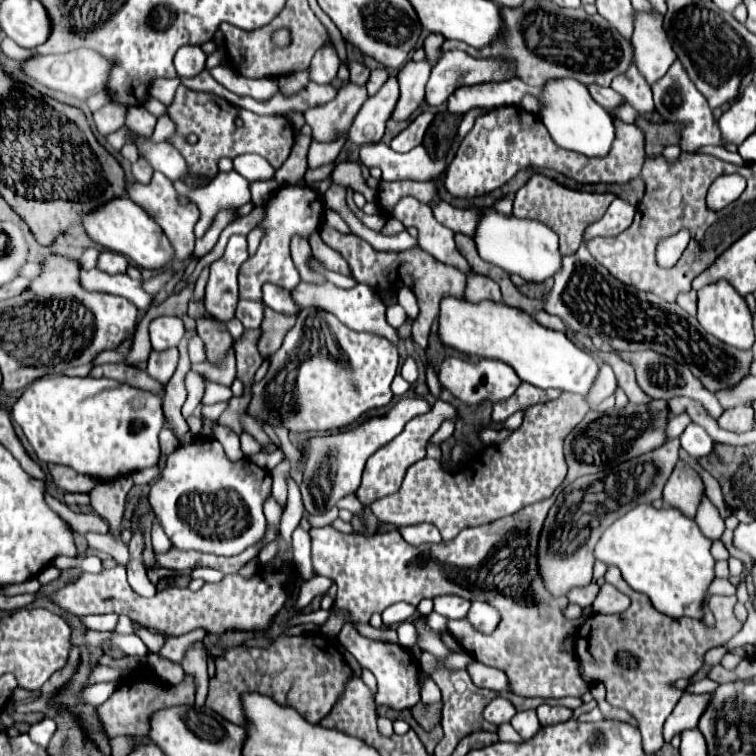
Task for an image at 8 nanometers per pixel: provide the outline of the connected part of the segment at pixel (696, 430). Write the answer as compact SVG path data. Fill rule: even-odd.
M689 423L687 429L681 435L681 447L695 459L701 459L705 455L711 453L713 449L713 439L709 437L709 433L697 425L697 423Z

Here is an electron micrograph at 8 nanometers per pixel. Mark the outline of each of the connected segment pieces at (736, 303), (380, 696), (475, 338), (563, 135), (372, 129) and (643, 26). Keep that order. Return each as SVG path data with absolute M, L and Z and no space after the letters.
M721 281L721 283L713 283L705 289L701 289L697 293L697 321L701 323L701 327L711 333L713 337L717 337L719 341L737 347L737 349L751 349L751 345L755 343L755 335L753 335L753 327L751 327L751 311L745 303L745 299L741 295L737 295L737 291L733 291L733 287L729 287L729 283Z
M347 625L347 627L341 629L339 641L363 667L367 667L375 675L377 679L375 703L387 705L391 709L411 709L415 703L419 703L421 697L419 697L419 681L417 681L417 663L413 661L413 657L399 645L371 641L363 637L353 625Z
M443 299L439 313L439 337L445 345L467 355L499 359L539 389L559 389L587 395L599 375L599 359L577 347L565 333L539 325L531 315L505 303L467 303L465 299Z
M561 79L545 85L545 99L539 99L541 111L539 117L549 129L553 141L569 151L577 151L587 157L605 157L609 155L615 139L615 123L605 107L593 101L587 87L573 79Z
M395 75L387 79L387 83L379 89L377 95L369 97L361 111L355 115L347 139L355 145L379 143L385 133L385 123L391 119L391 113L399 99L399 85Z
M639 13L635 15L635 63L645 81L653 85L667 73L671 63L677 59L673 55L671 43L663 31L663 15L659 13Z

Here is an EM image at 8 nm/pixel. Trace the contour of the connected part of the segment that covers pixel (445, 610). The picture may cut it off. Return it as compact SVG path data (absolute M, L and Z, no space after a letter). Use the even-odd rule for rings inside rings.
M441 595L433 599L433 603L435 603L435 611L447 619L463 619L471 607L467 599L461 599L455 595Z

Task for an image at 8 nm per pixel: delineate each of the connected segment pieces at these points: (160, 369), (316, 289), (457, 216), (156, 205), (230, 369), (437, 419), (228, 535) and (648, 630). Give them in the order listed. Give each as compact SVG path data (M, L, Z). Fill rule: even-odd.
M173 349L173 351L163 351L163 353L157 353L157 351L151 351L149 355L149 363L147 363L147 373L149 377L153 377L155 381L159 383L167 383L177 367L177 359L179 359L179 351Z
M299 283L293 291L291 291L293 301L303 309L303 307L321 307L331 311L333 315L337 315L349 329L355 331L377 331L379 335L383 335L385 339L389 339L393 345L399 345L399 335L397 329L389 327L389 323L385 321L385 305L381 303L379 295L365 283L359 283L353 289L339 289L333 283L327 285L311 285L311 283Z
M437 197L437 203L433 203L431 209L433 209L435 219L441 225L453 229L455 233L465 233L465 235L471 235L471 237L475 235L477 225L479 225L479 221L481 221L481 217L485 213L481 207L473 207L473 213L463 213L459 209L451 207L449 203L441 201L441 197Z
M155 171L149 185L141 185L141 183L129 185L129 199L133 199L139 207L143 207L155 219L155 223L165 231L165 235L169 237L179 261L193 253L193 247L195 247L193 227L195 227L195 223L199 219L199 209L193 203L189 207L181 207L177 203L177 191L175 191L171 179L167 179L163 173Z
M233 349L229 353L229 357L219 367L213 367L209 363L199 363L192 364L191 370L199 373L201 377L205 377L207 381L213 381L213 383L231 387L231 383L235 379L235 355L233 355Z
M435 401L433 409L429 413L411 419L405 425L405 429L397 435L397 439L389 441L385 447L381 447L381 451L375 451L373 457L369 459L369 463L365 465L365 475L363 475L361 487L357 489L359 501L363 505L369 505L369 503L373 503L379 497L395 493L401 487L401 479L403 479L407 467L411 467L413 463L417 463L419 459L425 457L425 445L427 445L427 441L441 427L441 423L445 419L455 419L455 409L449 403L445 403L445 401Z
M197 437L191 447L177 447L167 457L163 475L151 487L149 503L165 535L171 539L173 547L183 551L199 551L213 555L239 555L253 543L261 541L265 535L267 521L263 515L263 501L269 497L269 493L271 493L269 471L257 467L249 459L231 463L223 453L221 443L217 443L215 439Z
M613 565L607 567L605 581L625 593L631 599L631 607L619 615L589 615L589 619L579 627L575 635L575 657L579 661L579 675L587 685L603 683L609 705L619 709L623 707L637 721L643 737L643 751L657 753L665 743L661 735L663 723L683 695L683 691L673 687L673 683L677 679L693 677L701 669L705 653L709 649L725 645L733 635L741 631L741 621L733 613L737 597L709 597L709 607L715 615L715 627L709 629L703 621L677 621L659 613L649 603L647 595L633 591L621 577L621 571ZM617 653L633 655L637 659L637 667L623 669L617 663Z

